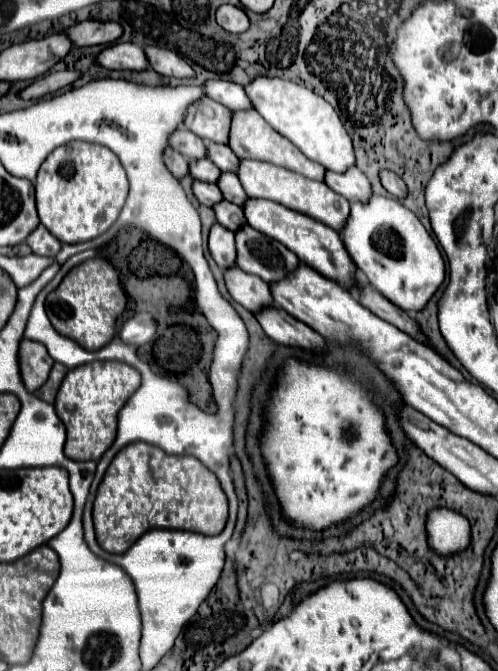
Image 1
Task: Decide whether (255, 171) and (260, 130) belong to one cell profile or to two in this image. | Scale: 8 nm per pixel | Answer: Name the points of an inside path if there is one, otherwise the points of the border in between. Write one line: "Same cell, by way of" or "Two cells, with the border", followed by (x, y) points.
Two cells, with the border (241, 159), (269, 162), (270, 164), (292, 170), (292, 172), (297, 172), (299, 175), (305, 176), (310, 180), (325, 181)

